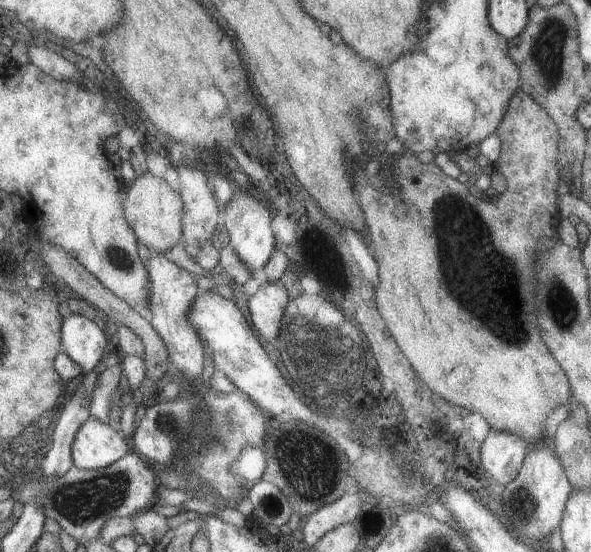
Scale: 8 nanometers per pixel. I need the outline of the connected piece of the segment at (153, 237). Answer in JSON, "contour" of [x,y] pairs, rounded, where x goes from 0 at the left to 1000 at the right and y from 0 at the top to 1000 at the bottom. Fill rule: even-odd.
{"contour":[[[247,310],[230,319],[210,361],[210,388],[223,420],[255,457],[277,460],[298,440],[308,438],[308,362],[269,313]]]}

